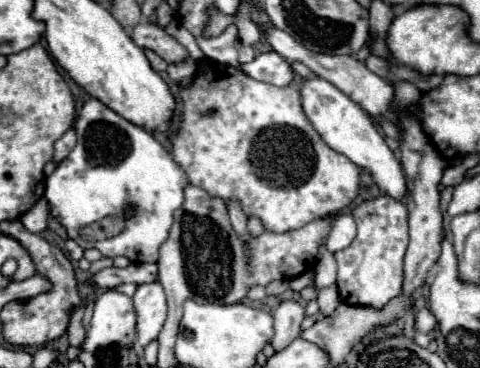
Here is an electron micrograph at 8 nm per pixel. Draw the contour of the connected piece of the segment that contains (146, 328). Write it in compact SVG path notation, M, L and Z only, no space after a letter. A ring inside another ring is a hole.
M160 282L138 286L132 296L136 310L136 344L138 348L146 348L152 340L158 338L162 324L166 320L166 296Z

